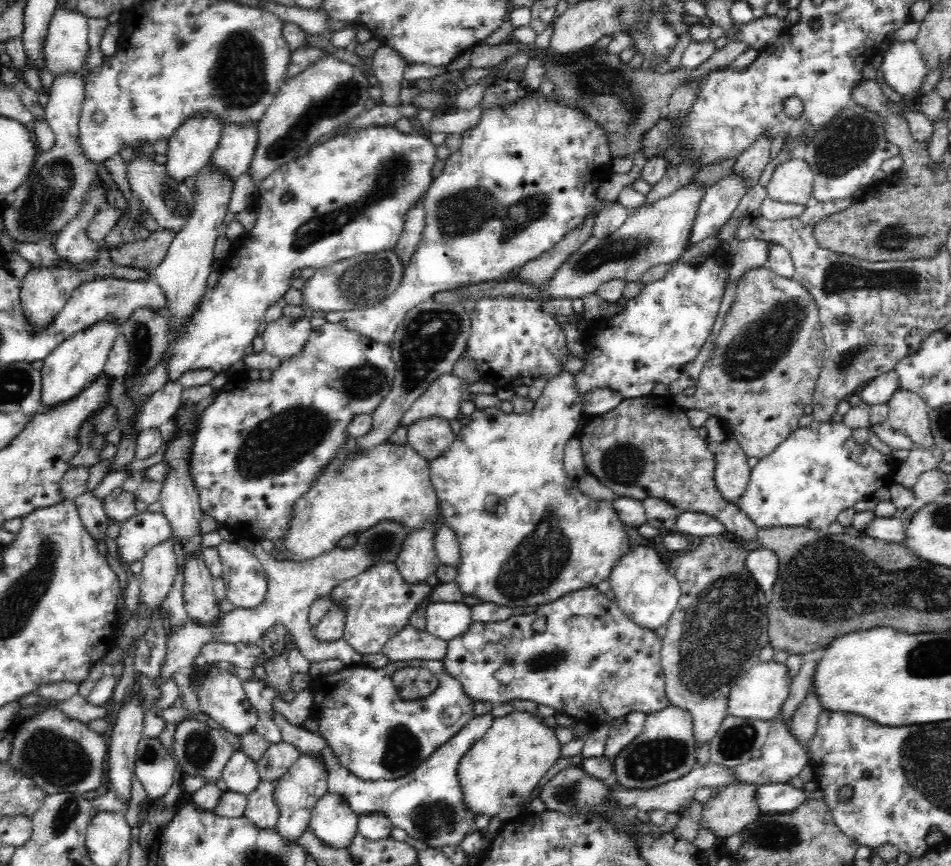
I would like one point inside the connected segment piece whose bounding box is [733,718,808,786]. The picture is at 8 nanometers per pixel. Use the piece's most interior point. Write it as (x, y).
(782, 759)

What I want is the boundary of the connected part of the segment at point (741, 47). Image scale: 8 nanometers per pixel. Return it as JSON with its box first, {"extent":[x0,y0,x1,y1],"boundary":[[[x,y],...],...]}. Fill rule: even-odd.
{"extent":[469,40,748,159],"boundary":[[[508,40],[496,46],[479,45],[474,48],[469,67],[489,68],[508,57],[514,57],[521,50],[527,50],[529,55],[534,54],[542,61],[546,68],[547,79],[554,83],[554,97],[570,108],[583,110],[588,117],[592,117],[592,121],[608,133],[609,149],[612,158],[615,159],[634,157],[640,151],[640,140],[649,129],[652,129],[652,126],[659,122],[663,115],[663,109],[666,108],[670,95],[677,86],[706,76],[712,71],[728,68],[730,63],[748,48],[743,40],[729,40],[724,48],[716,50],[712,56],[693,70],[680,65],[665,74],[657,74],[650,70],[634,70],[629,65],[622,64],[618,55],[609,56],[608,54],[600,54],[596,58],[580,58],[580,60],[564,66],[555,60],[550,60],[546,54],[539,53],[533,47],[521,46]]]}

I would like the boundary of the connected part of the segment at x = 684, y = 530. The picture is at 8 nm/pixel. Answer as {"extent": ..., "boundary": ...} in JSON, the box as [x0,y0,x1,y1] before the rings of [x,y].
{"extent":[676,511,726,538],"boundary":[[[681,511],[676,515],[676,533],[692,538],[726,534],[724,526],[717,520],[702,512]]]}

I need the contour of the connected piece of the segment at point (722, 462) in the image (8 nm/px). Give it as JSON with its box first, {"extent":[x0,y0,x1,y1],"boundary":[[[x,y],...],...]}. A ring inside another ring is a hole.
{"extent":[713,435,751,502],"boundary":[[[730,435],[713,453],[716,488],[725,501],[737,502],[748,487],[751,474],[746,453]]]}

